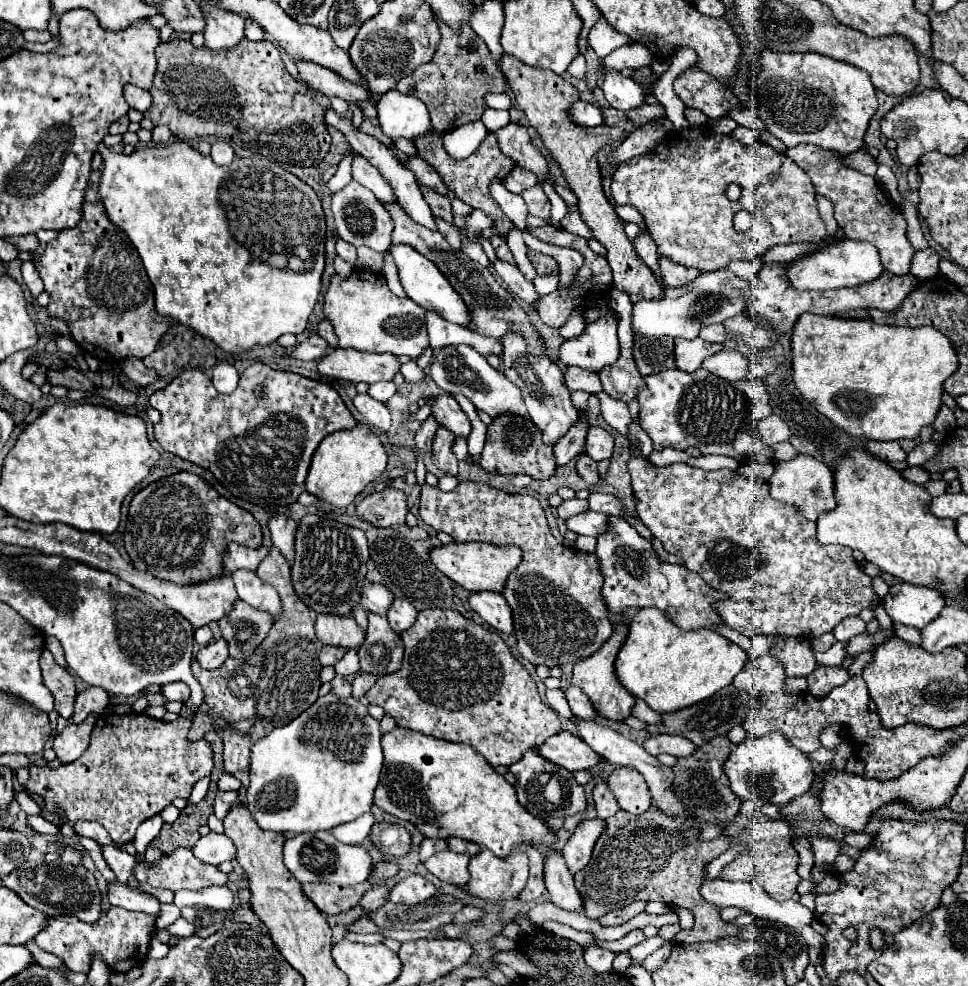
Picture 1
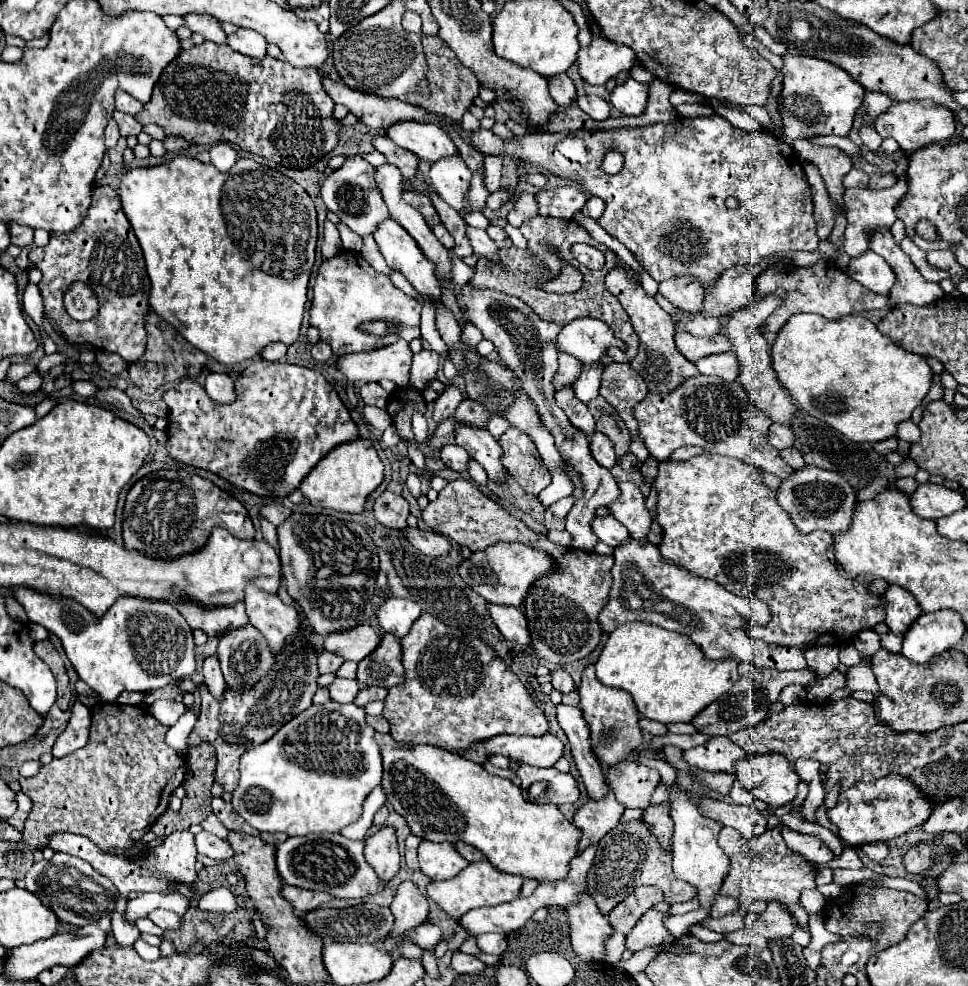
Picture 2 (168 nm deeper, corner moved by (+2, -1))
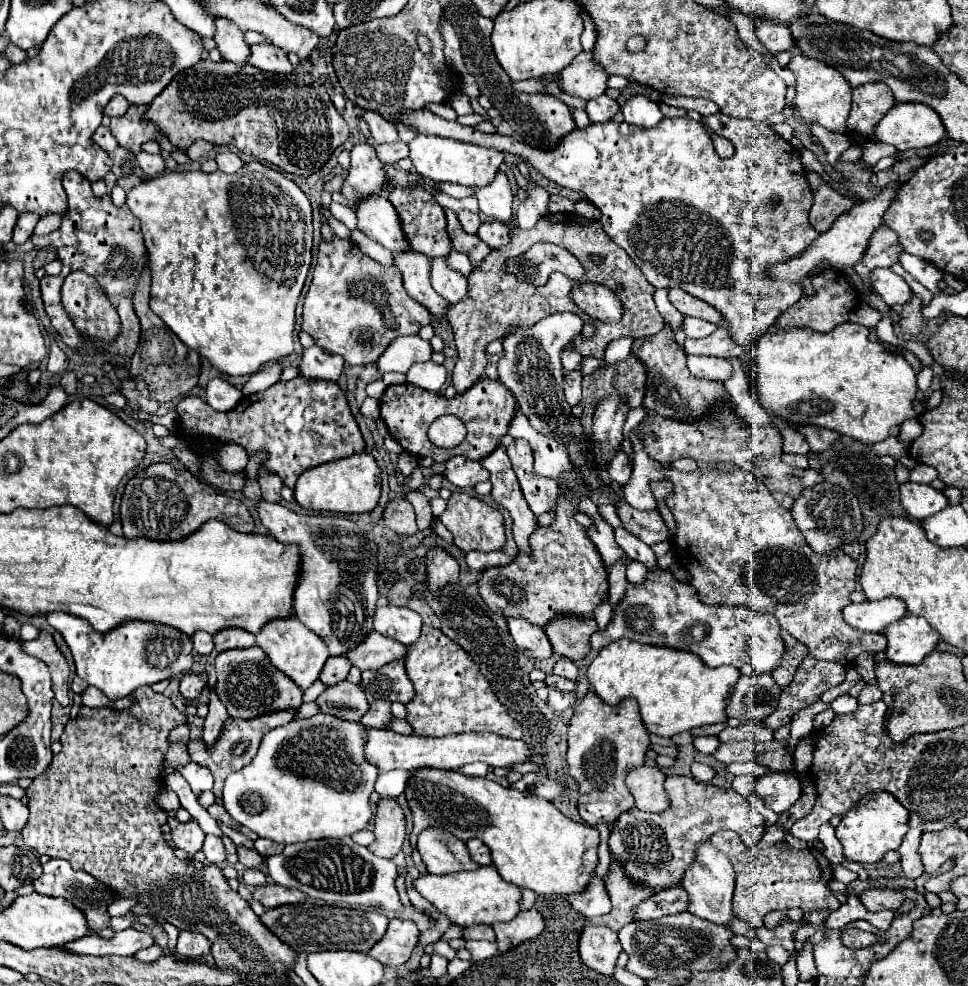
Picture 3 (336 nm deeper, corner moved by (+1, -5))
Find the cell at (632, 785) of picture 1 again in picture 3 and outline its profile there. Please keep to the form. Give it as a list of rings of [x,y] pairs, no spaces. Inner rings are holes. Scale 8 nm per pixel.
[[[639,766],[633,768],[627,774],[627,786],[631,790],[631,794],[635,796],[635,806],[643,812],[663,812],[669,806],[669,794],[665,790],[665,772],[661,772],[657,766]]]

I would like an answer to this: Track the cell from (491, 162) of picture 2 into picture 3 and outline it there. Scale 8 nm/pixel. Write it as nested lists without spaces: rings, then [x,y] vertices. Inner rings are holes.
[[[419,134],[409,142],[409,150],[411,150],[409,158],[413,160],[413,166],[421,176],[431,178],[435,182],[455,182],[469,188],[487,186],[495,178],[495,172],[499,170],[499,166],[503,164],[503,154],[499,150],[483,148],[463,140],[453,140],[453,138],[437,138],[433,134],[429,136]]]

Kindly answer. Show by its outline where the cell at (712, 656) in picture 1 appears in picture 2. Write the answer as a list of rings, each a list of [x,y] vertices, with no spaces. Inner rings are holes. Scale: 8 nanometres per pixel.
[[[626,622],[608,636],[608,642],[596,662],[596,676],[606,686],[630,692],[638,712],[662,724],[690,722],[694,714],[726,694],[740,678],[738,662],[734,662],[732,658],[726,658],[726,662],[710,662],[710,658],[706,658],[700,648],[696,648],[686,636],[664,630],[660,626],[650,626],[648,622]]]

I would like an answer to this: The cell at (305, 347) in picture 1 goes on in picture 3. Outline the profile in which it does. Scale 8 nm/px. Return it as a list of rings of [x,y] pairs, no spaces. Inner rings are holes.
[[[311,346],[303,350],[299,376],[307,380],[339,380],[343,366],[345,362],[337,354],[329,354],[319,346]]]

